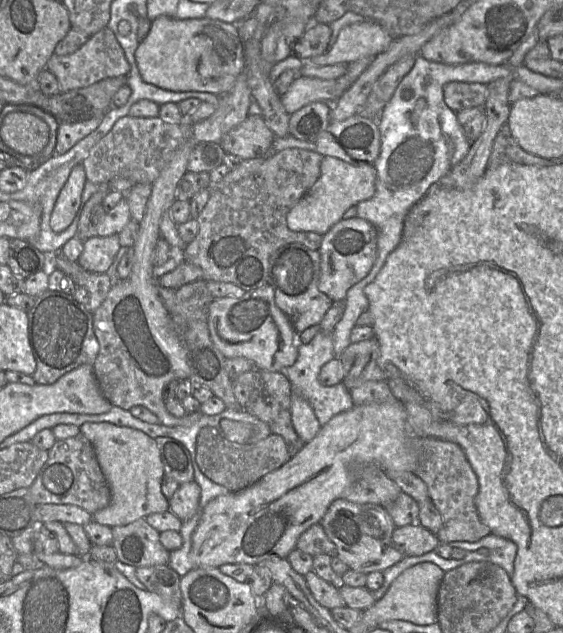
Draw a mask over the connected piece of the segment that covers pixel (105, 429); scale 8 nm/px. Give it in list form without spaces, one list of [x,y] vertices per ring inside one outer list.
[[[86,422],[79,428],[80,433],[93,445],[111,490],[108,506],[93,514],[96,522],[112,528],[170,510],[169,499],[161,490],[165,471],[155,439],[140,430],[108,422]]]

